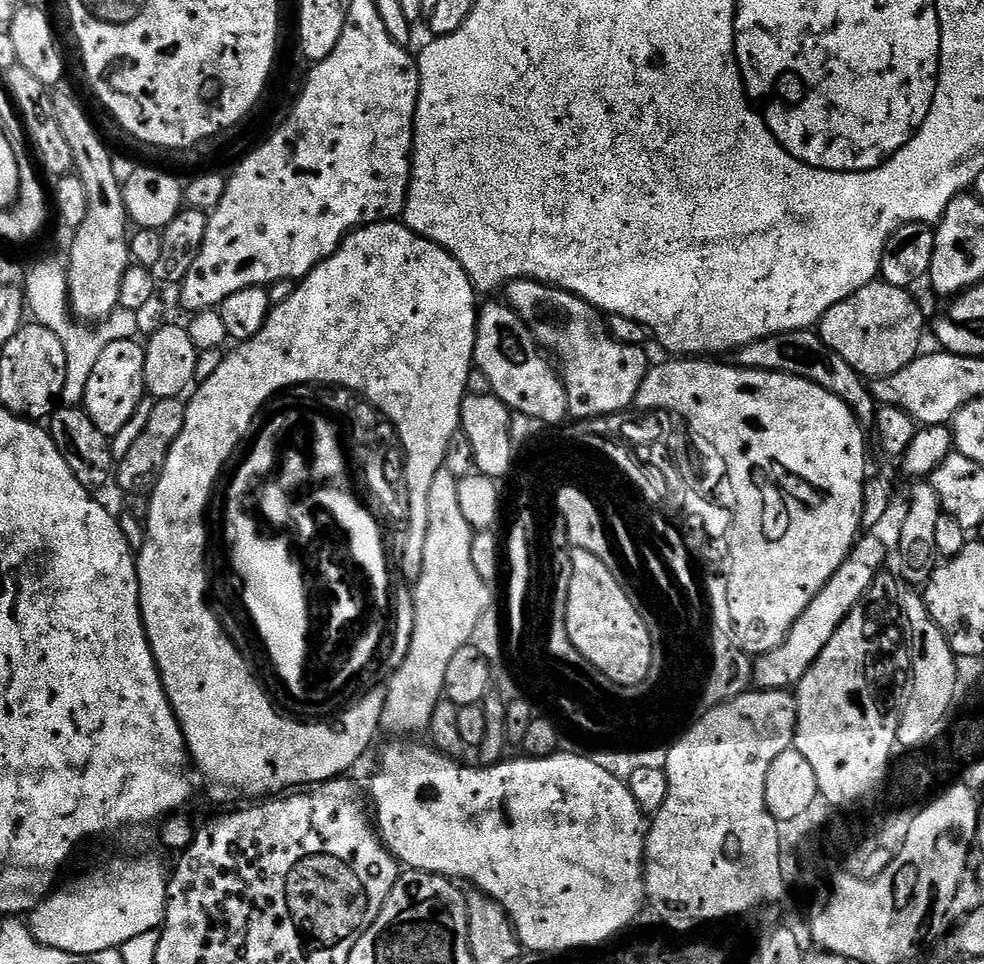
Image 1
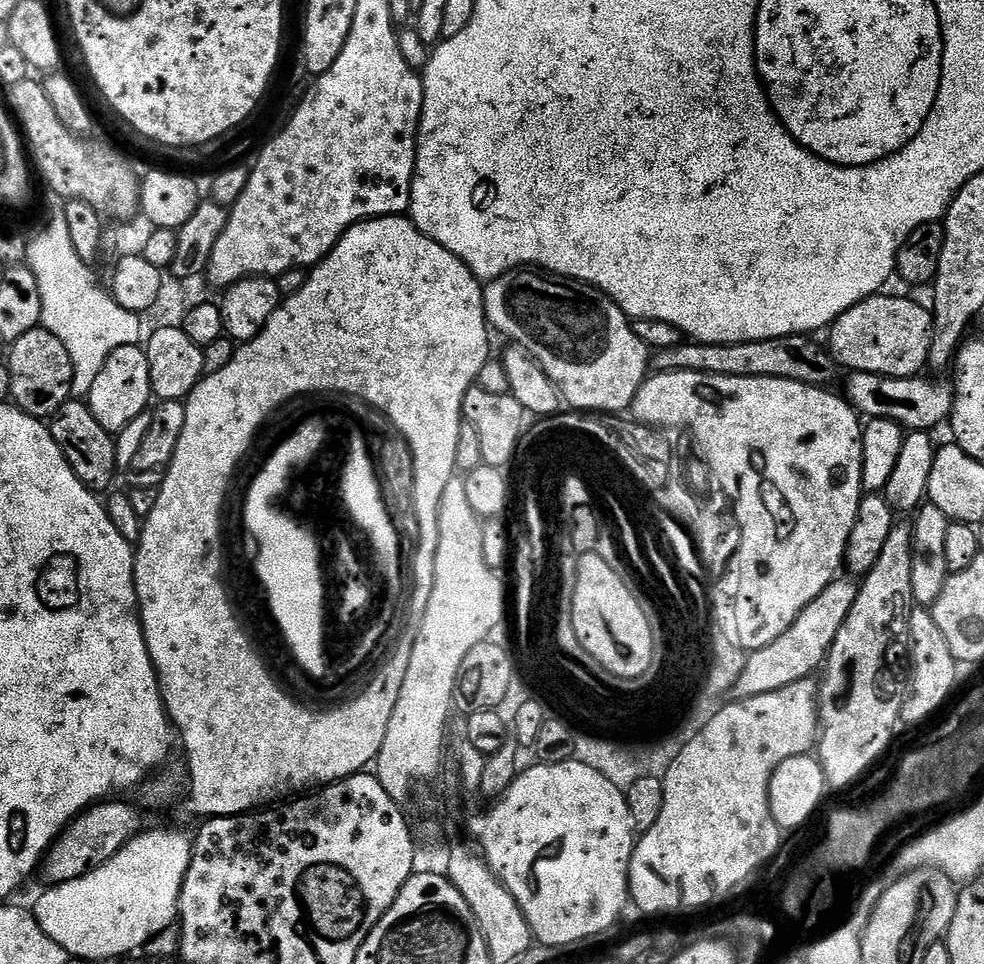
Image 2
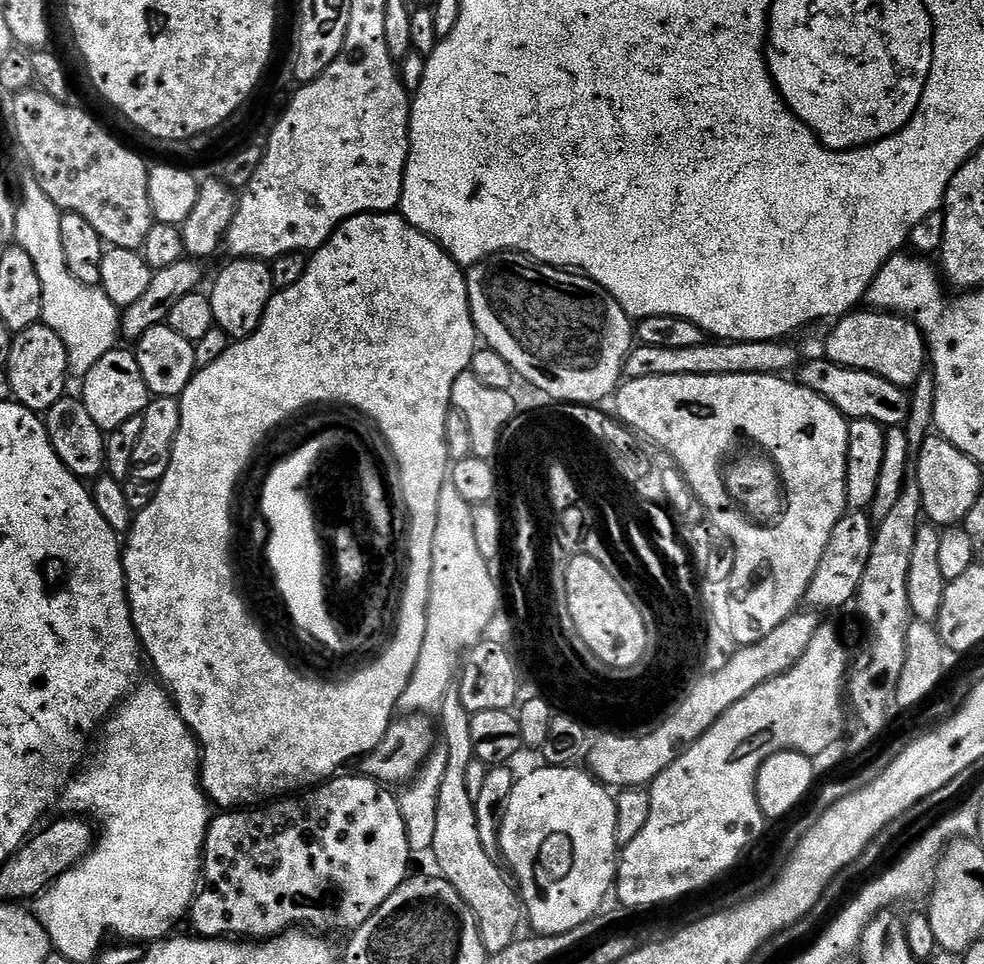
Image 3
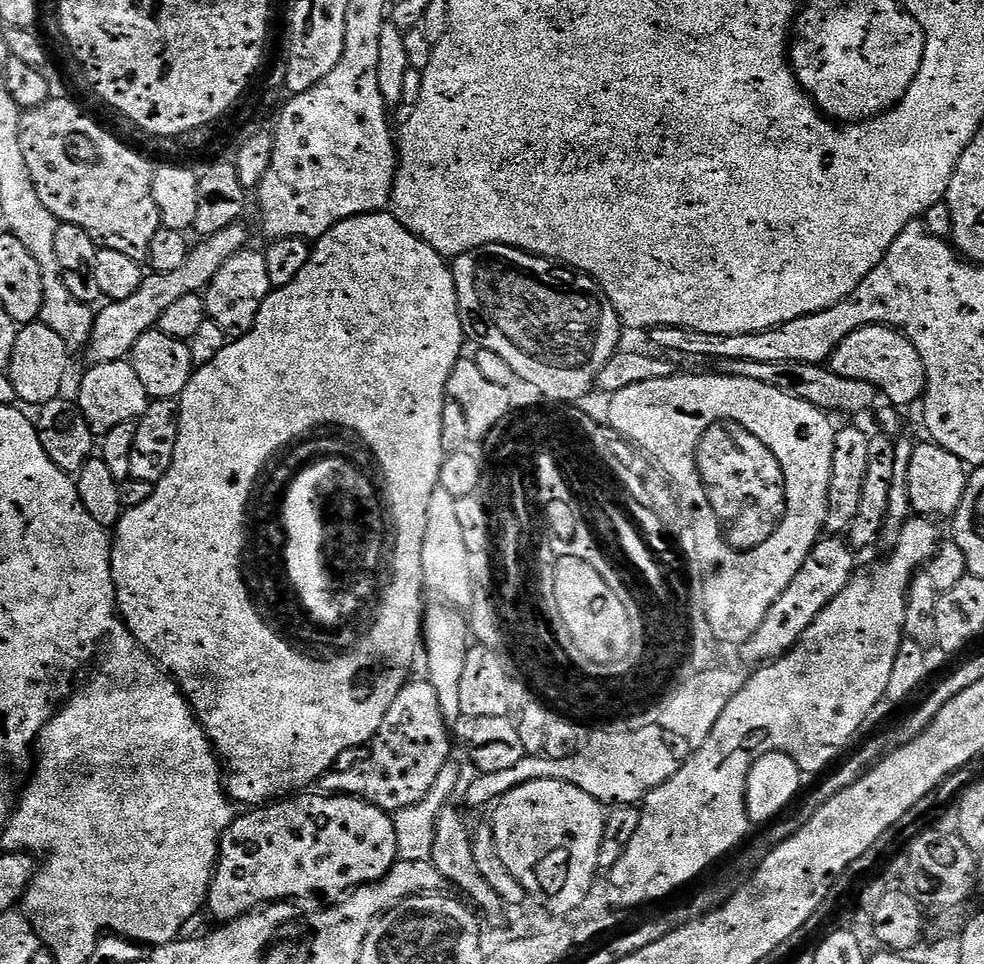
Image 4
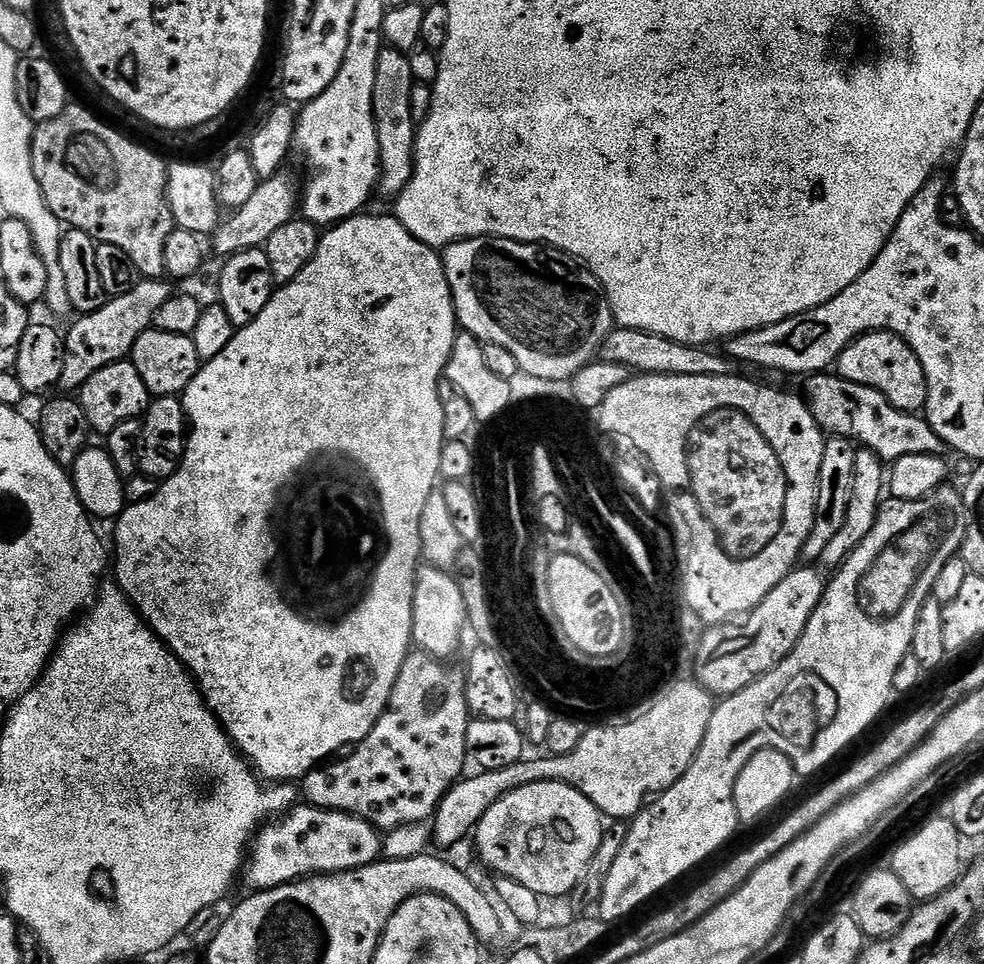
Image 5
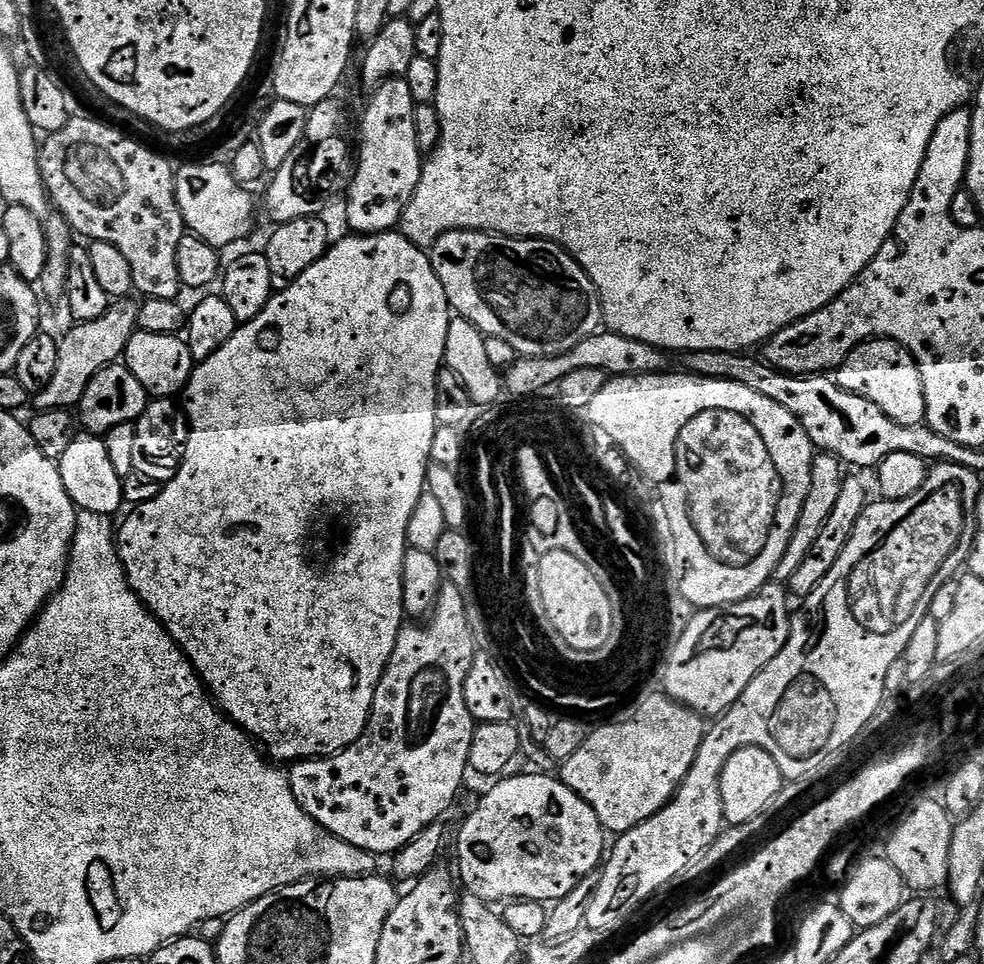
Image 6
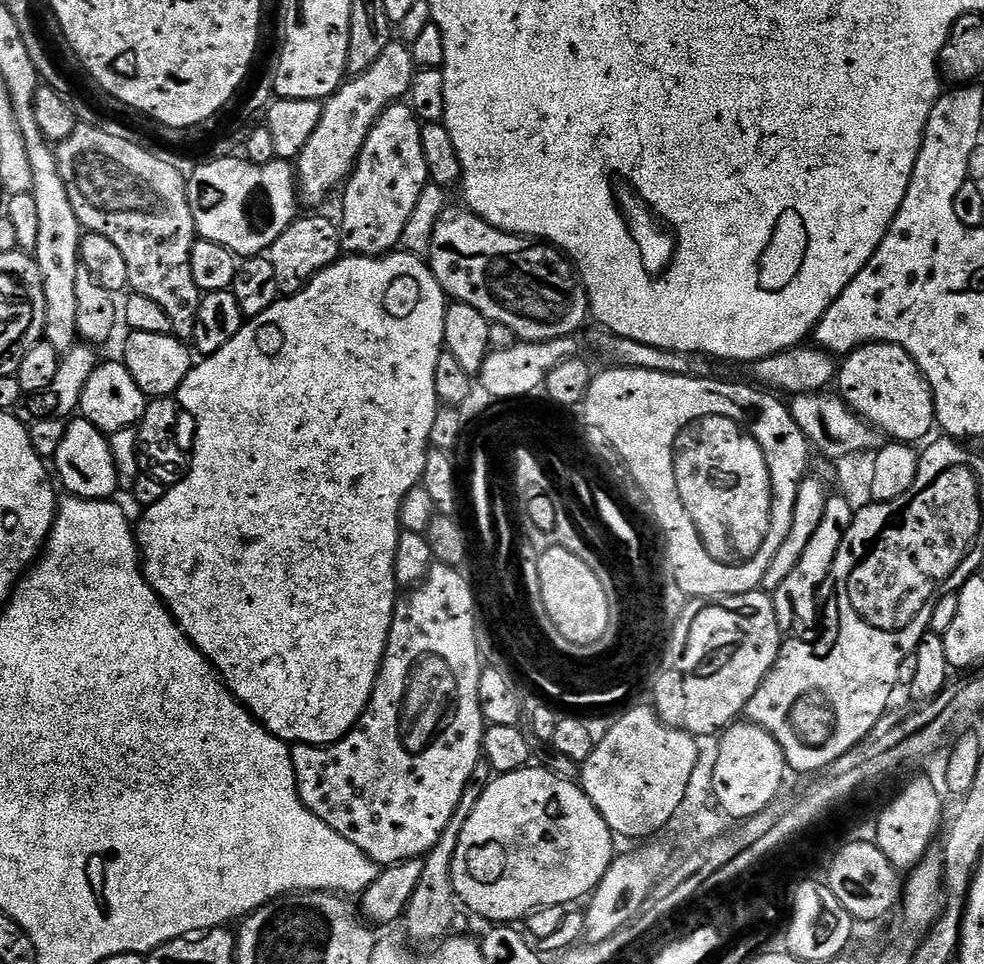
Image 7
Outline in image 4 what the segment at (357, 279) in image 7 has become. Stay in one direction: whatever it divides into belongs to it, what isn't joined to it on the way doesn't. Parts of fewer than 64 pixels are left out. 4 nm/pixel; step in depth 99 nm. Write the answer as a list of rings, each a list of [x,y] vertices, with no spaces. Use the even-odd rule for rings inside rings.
[[[388,210],[368,212],[364,216],[338,222],[312,244],[310,262],[306,262],[306,267],[298,273],[298,278],[294,278],[290,286],[272,289],[266,302],[262,302],[262,310],[258,310],[258,318],[252,329],[229,342],[222,354],[214,358],[214,362],[199,365],[193,371],[186,390],[178,397],[180,437],[170,470],[155,485],[154,494],[150,494],[150,498],[146,498],[142,506],[127,509],[121,515],[119,524],[115,525],[114,535],[111,537],[112,577],[119,615],[136,641],[155,658],[157,664],[179,684],[180,691],[188,697],[188,704],[200,719],[217,757],[226,762],[226,791],[237,805],[263,806],[311,789],[308,787],[316,779],[317,783],[335,765],[332,763],[343,752],[348,752],[351,748],[363,749],[376,737],[376,731],[382,726],[382,718],[386,718],[386,710],[390,710],[394,698],[398,698],[398,694],[404,689],[409,675],[408,667],[415,662],[416,651],[419,653],[422,648],[426,607],[422,542],[426,542],[426,514],[430,511],[430,498],[434,490],[440,487],[440,471],[445,457],[442,448],[442,422],[448,379],[456,361],[461,359],[463,352],[460,351],[464,348],[464,340],[466,341],[466,329],[460,321],[452,269],[449,261],[437,254],[428,245],[428,241],[418,239]],[[324,420],[340,420],[340,424],[352,424],[352,428],[360,428],[363,436],[368,436],[372,448],[380,452],[384,468],[388,468],[388,480],[392,480],[392,504],[396,520],[400,520],[400,548],[396,548],[396,584],[392,584],[392,592],[388,592],[384,599],[384,616],[380,616],[380,621],[376,623],[376,632],[368,636],[368,644],[363,644],[360,652],[344,656],[344,660],[332,660],[332,664],[312,664],[312,660],[304,660],[304,656],[296,656],[292,648],[280,644],[280,639],[272,636],[271,630],[264,628],[260,616],[252,612],[252,604],[248,604],[248,596],[244,596],[244,584],[240,584],[240,540],[244,540],[240,524],[244,524],[244,500],[248,500],[248,484],[252,484],[256,468],[261,468],[264,464],[264,456],[268,456],[272,448],[280,448],[280,444],[292,440],[296,432],[304,432],[304,428],[312,428],[312,424],[324,424]]]

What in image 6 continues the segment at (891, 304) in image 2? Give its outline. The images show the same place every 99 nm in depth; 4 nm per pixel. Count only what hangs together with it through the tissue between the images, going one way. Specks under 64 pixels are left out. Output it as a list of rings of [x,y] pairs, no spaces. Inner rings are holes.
[[[865,340],[835,369],[834,379],[842,390],[865,396],[874,402],[874,406],[878,406],[878,410],[882,410],[882,414],[886,414],[886,418],[894,418],[894,422],[902,426],[925,423],[926,394],[920,366],[897,340]]]

